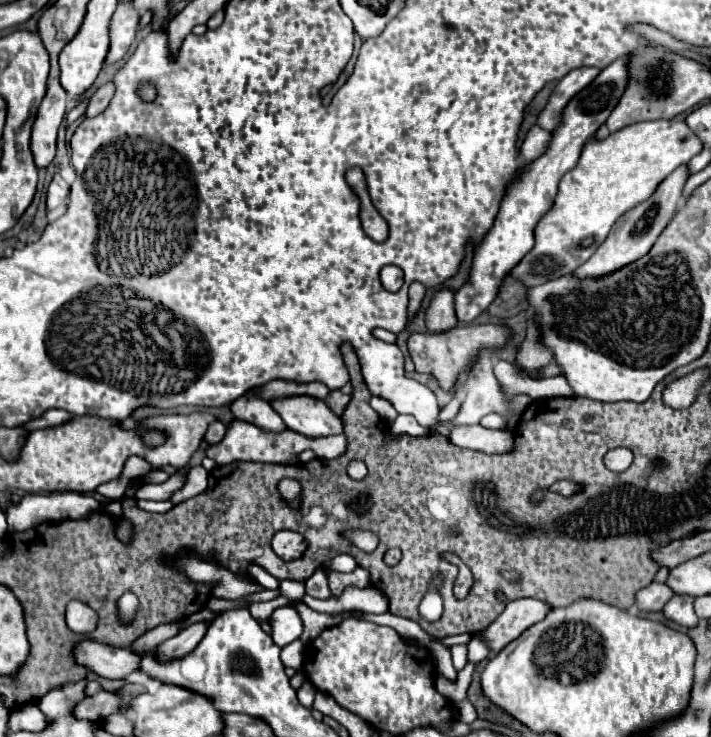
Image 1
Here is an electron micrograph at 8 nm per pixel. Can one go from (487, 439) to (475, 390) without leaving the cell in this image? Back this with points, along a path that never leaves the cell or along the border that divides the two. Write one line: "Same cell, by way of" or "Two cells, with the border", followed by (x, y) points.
Two cells, with the border (449, 440), (452, 433), (452, 428), (457, 428), (458, 426), (465, 425), (478, 425), (480, 423)

